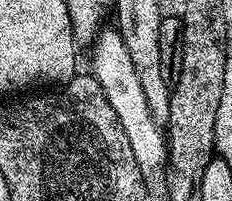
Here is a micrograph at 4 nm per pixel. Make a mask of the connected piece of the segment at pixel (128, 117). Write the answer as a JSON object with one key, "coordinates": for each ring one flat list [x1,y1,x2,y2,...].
{"coordinates":[[105,35,96,42,97,54,93,57,92,76,103,87,115,113,119,115,125,124,127,139,131,139,131,151,135,151,135,159,140,165,153,163,158,166,167,157,167,137,164,132,158,130,155,119,150,117,147,99,143,99,143,87,139,87,139,79,131,67,131,57,127,55,127,49,121,47,121,42]]}

